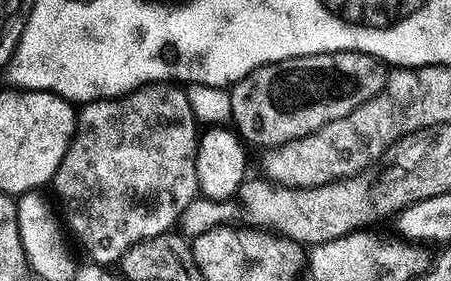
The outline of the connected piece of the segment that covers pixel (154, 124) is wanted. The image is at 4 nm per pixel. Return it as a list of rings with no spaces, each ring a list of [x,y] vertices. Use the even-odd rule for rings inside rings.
[[[171,82],[145,84],[126,96],[93,100],[78,109],[75,137],[57,166],[53,189],[67,211],[65,224],[70,235],[83,243],[94,263],[114,265],[129,246],[178,225],[182,211],[200,195],[195,161],[200,135],[186,91]]]

